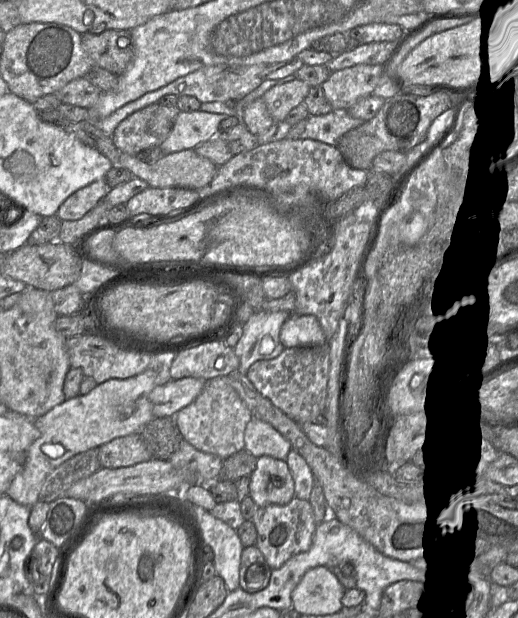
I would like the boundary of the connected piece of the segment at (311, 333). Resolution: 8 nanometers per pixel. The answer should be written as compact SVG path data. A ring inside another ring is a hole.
M291 313L280 330L285 348L315 347L326 343L324 331L314 315Z

